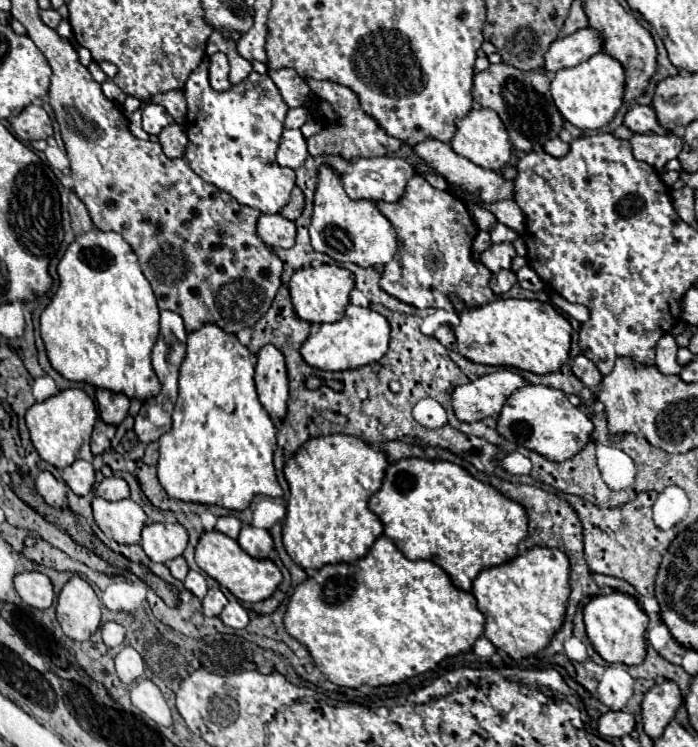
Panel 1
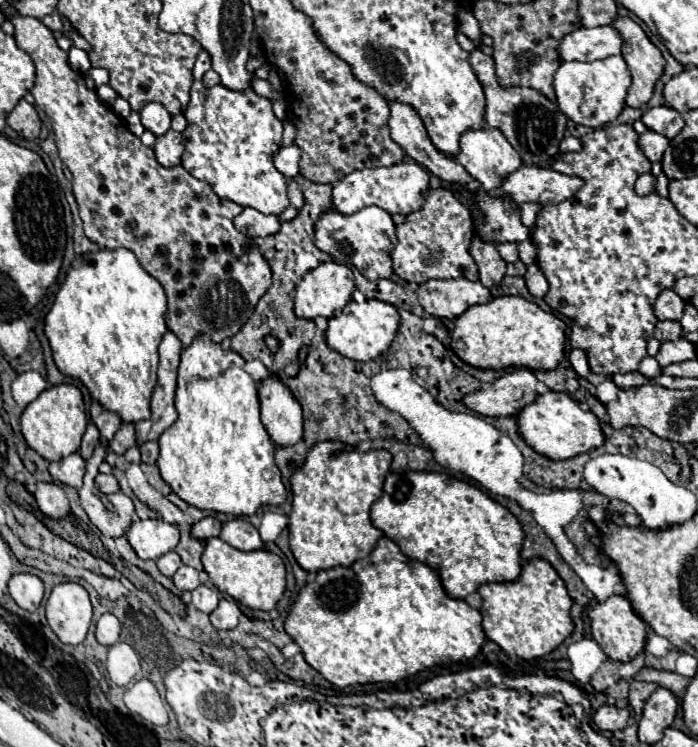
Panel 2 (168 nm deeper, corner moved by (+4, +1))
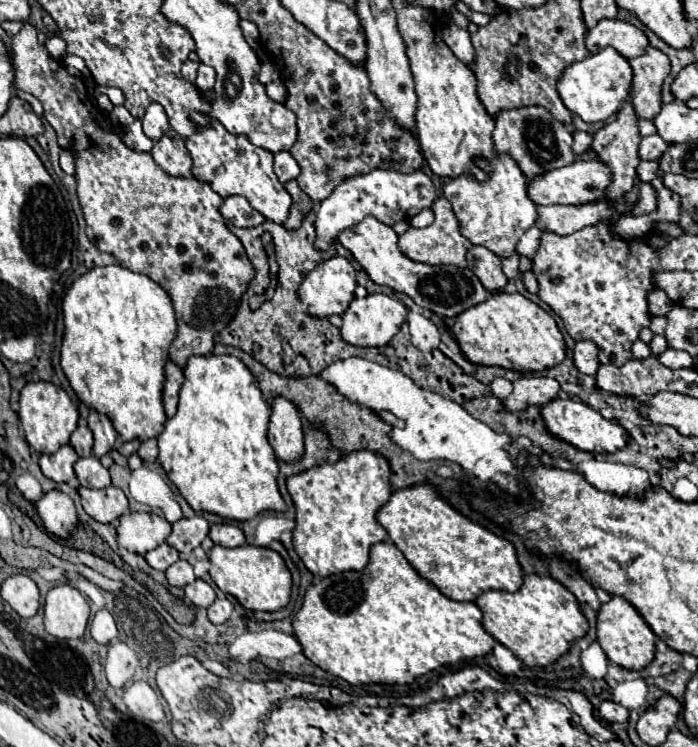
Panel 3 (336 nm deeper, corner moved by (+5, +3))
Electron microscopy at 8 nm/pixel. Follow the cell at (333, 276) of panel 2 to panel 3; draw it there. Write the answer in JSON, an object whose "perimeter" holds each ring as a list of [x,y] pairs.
{"perimeter":[[[333,256],[325,262],[319,262],[317,268],[303,278],[303,284],[299,286],[299,300],[311,316],[327,318],[333,314],[343,314],[347,310],[349,302],[353,300],[355,288],[357,288],[355,268],[343,256]]]}

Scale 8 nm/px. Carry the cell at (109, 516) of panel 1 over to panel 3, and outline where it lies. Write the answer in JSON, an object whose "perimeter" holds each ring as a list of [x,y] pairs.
{"perimeter":[[[109,486],[103,490],[91,490],[91,488],[79,488],[81,504],[85,512],[103,524],[113,524],[123,512],[127,512],[127,496],[123,490]]]}

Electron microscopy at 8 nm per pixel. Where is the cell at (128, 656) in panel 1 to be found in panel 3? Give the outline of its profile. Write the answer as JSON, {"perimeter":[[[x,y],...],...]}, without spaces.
{"perimeter":[[[123,642],[109,644],[109,654],[105,660],[105,674],[113,688],[123,688],[133,678],[137,666],[139,666],[139,658],[127,644]]]}

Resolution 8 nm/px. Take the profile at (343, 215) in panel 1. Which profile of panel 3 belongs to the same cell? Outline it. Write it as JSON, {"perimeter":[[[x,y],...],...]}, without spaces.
{"perimeter":[[[367,216],[361,224],[357,224],[351,230],[345,230],[339,236],[339,242],[355,256],[355,260],[363,266],[363,270],[369,274],[369,278],[375,284],[389,286],[393,290],[405,292],[409,298],[413,298],[415,304],[441,314],[441,316],[457,316],[463,310],[485,302],[489,298],[489,292],[483,288],[479,278],[469,268],[457,268],[457,266],[429,266],[429,264],[417,264],[411,258],[407,258],[399,246],[397,246],[397,234],[391,226],[385,226],[383,222],[375,220],[373,216]]]}

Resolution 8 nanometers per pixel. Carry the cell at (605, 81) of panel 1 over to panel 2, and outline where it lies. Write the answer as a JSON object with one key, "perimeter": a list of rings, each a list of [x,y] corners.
{"perimeter":[[[608,56],[596,62],[562,62],[554,74],[554,94],[558,108],[580,126],[600,128],[616,120],[624,108],[626,92],[632,84],[630,70],[622,56]]]}

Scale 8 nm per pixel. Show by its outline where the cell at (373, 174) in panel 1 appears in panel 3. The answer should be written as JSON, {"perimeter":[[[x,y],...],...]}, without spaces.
{"perimeter":[[[373,170],[369,174],[347,178],[341,186],[333,190],[329,198],[319,204],[315,220],[315,248],[329,250],[343,230],[357,226],[365,216],[375,216],[387,226],[393,226],[401,220],[409,222],[423,208],[429,208],[435,198],[435,186],[421,170],[415,170],[411,174],[401,174],[397,170]]]}

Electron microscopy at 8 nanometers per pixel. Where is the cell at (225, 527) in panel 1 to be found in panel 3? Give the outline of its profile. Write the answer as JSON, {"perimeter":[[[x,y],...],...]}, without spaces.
{"perimeter":[[[201,516],[193,518],[181,518],[173,522],[173,530],[167,538],[167,542],[179,550],[179,552],[193,552],[197,546],[201,546],[203,538],[209,534],[209,522]]]}

